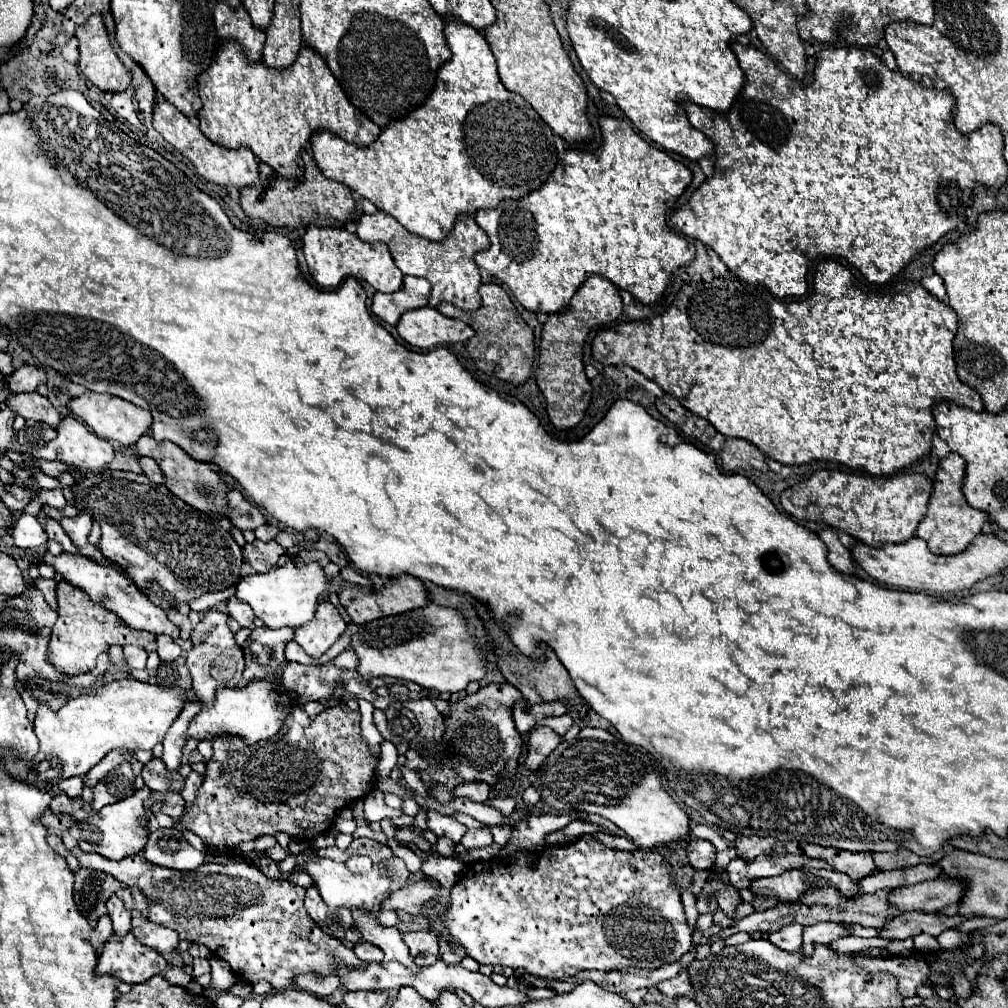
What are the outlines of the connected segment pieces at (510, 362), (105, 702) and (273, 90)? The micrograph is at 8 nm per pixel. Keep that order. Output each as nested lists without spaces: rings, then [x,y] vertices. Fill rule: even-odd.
[[[482,283],[478,289],[482,297],[482,305],[476,311],[462,311],[452,303],[440,303],[436,309],[446,317],[456,317],[468,323],[476,333],[466,343],[466,351],[474,359],[476,367],[486,373],[494,375],[502,381],[510,383],[524,383],[530,377],[532,361],[534,361],[534,335],[526,321],[520,317],[518,309],[510,301],[508,293],[498,283]]]
[[[132,677],[124,681],[108,681],[104,689],[70,699],[58,711],[50,711],[46,705],[40,705],[34,721],[34,731],[40,741],[40,755],[44,759],[54,755],[54,767],[44,769],[36,767],[34,763],[32,771],[32,761],[14,759],[10,751],[8,757],[2,759],[6,769],[16,779],[48,791],[68,777],[84,775],[112,749],[134,753],[136,749],[152,749],[156,743],[162,743],[172,721],[176,721],[184,705],[194,699],[196,695],[192,693],[192,689],[164,689],[158,685],[140,683]]]
[[[226,39],[214,63],[198,75],[198,95],[202,99],[200,129],[212,143],[228,149],[248,147],[290,181],[302,175],[300,151],[306,149],[316,129],[332,131],[356,145],[370,145],[380,135],[380,127],[348,101],[326,61],[308,45],[302,45],[290,67],[272,69],[264,61],[248,63],[240,43]]]

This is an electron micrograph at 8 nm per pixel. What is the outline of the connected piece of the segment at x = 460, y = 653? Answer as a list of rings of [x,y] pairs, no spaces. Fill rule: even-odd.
[[[436,603],[366,623],[352,635],[350,645],[360,661],[356,671],[360,671],[366,681],[388,675],[400,681],[418,683],[426,689],[460,693],[470,681],[478,681],[486,675],[484,653],[470,639],[466,619],[456,609],[440,607]]]

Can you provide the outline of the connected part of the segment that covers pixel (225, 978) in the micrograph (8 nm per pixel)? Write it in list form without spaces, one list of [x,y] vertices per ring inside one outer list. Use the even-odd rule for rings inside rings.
[[[216,955],[210,957],[210,965],[212,965],[212,971],[210,971],[212,981],[202,991],[210,993],[210,991],[226,991],[226,989],[230,989],[234,985],[234,979],[236,979],[230,965],[224,959],[216,957]]]

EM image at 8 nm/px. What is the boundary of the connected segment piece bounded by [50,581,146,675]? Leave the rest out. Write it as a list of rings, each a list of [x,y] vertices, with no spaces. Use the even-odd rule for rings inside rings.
[[[68,581],[58,583],[58,621],[52,629],[50,637],[50,659],[56,669],[66,675],[80,675],[92,671],[96,665],[96,657],[102,651],[108,651],[112,645],[124,647],[126,643],[144,643],[146,637],[138,635],[124,625],[124,621],[108,611],[104,605],[94,603],[82,589],[70,585]]]

